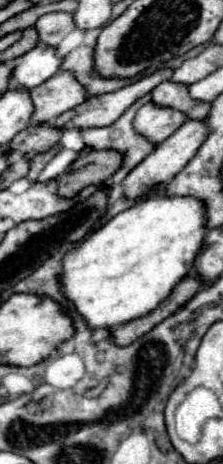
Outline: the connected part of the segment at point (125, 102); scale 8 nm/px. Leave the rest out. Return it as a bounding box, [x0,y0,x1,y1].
[53,70,173,130]

